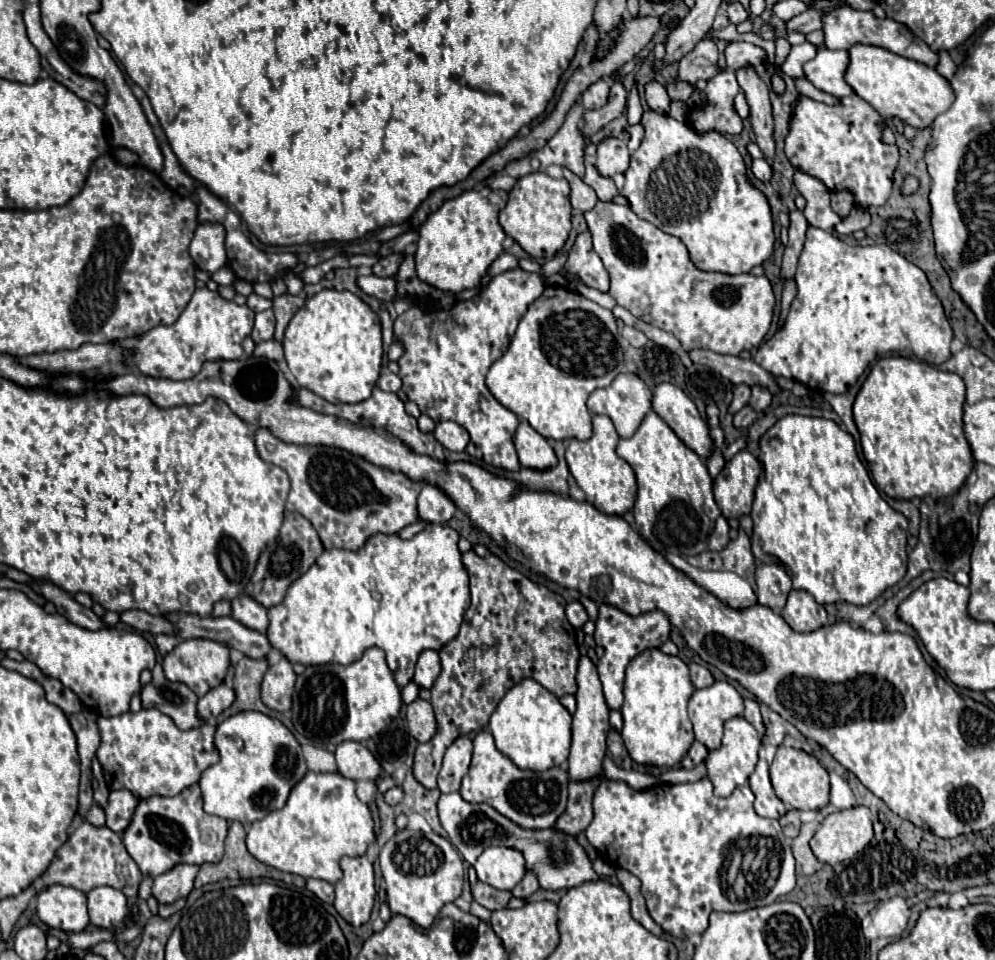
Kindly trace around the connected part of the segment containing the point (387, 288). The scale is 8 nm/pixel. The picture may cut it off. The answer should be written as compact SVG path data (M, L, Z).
M358 276L358 286L370 294L376 296L384 302L394 302L400 300L398 296L398 284L396 278L378 278L378 276Z

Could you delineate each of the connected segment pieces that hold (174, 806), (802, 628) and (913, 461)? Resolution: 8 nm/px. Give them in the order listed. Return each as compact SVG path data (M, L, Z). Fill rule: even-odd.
M194 784L172 798L154 796L150 800L140 800L130 826L122 834L122 840L142 874L156 878L178 864L200 866L206 862L220 862L224 856L226 834L228 822L202 810L202 792L200 786Z
M792 590L782 610L784 620L796 632L814 632L826 624L826 610L806 590Z
M902 356L880 358L864 380L854 400L854 422L860 432L860 444L876 486L890 498L942 498L958 492L970 474L974 462L962 430L964 382L954 372L942 372L926 362Z

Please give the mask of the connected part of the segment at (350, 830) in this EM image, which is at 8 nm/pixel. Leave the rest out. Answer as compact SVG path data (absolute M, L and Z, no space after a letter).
M308 772L290 792L290 798L282 810L270 812L262 822L254 822L246 836L248 852L282 872L298 874L302 878L320 878L330 884L342 878L342 870L338 866L342 856L364 856L366 848L374 842L374 822L366 804L362 804L354 792L354 782L340 776L340 774L326 774L326 772Z

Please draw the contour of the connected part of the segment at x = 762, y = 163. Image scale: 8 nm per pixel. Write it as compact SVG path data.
M766 158L754 160L754 162L752 162L752 172L754 172L754 176L756 176L758 180L762 180L762 182L768 182L768 180L772 178L772 166L768 164Z

